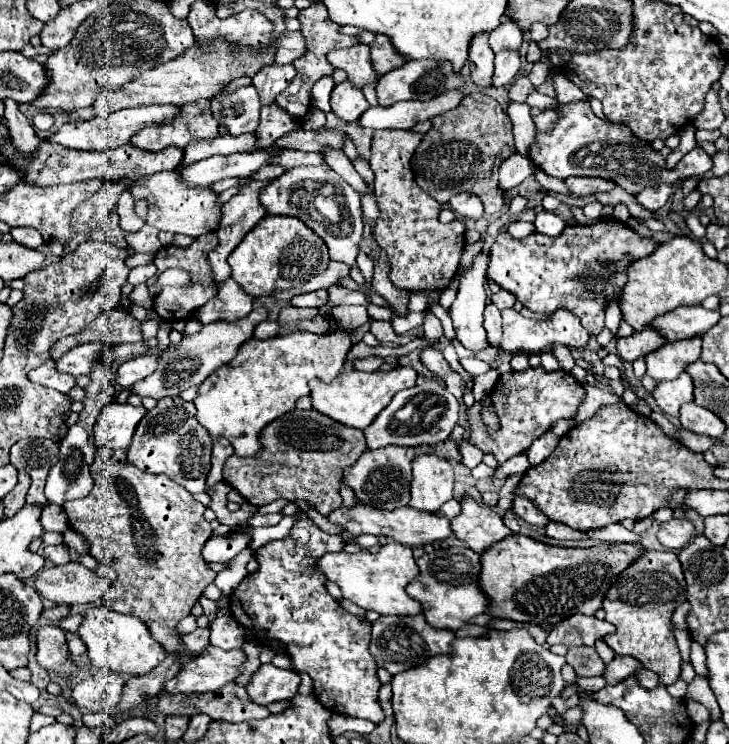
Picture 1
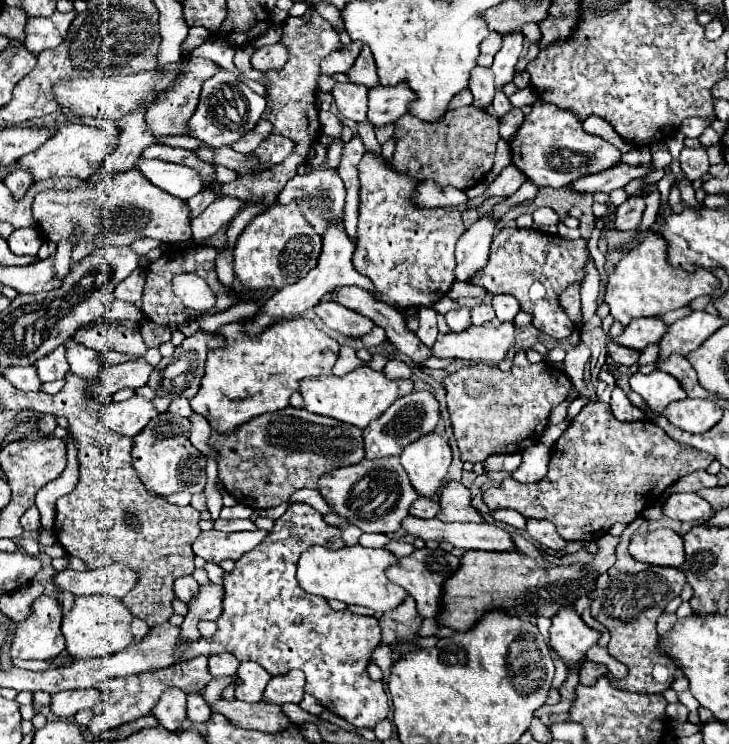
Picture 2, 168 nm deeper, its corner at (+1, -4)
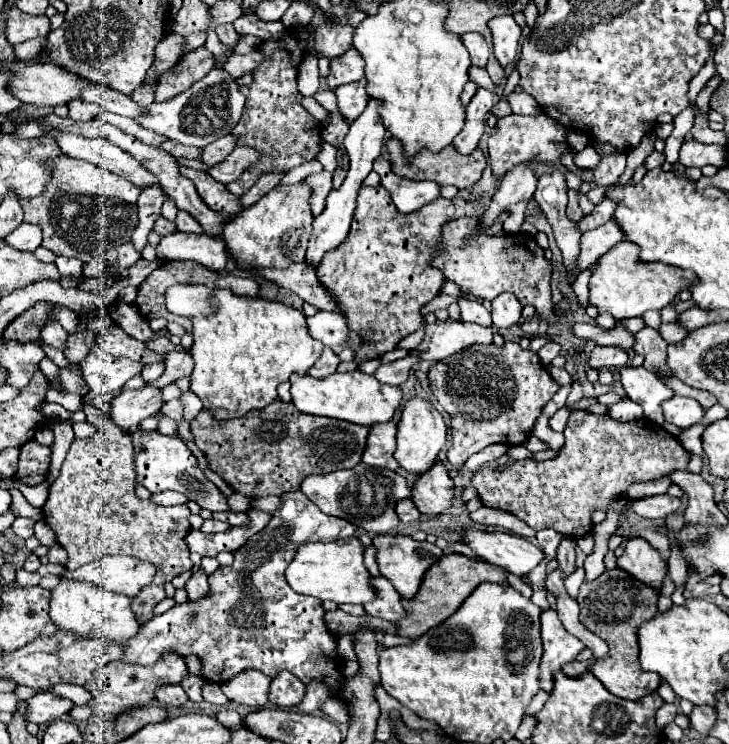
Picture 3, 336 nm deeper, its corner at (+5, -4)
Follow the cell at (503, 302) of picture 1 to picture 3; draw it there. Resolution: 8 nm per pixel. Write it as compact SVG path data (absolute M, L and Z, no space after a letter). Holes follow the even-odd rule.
M500 293L494 301L492 301L492 323L498 329L508 329L512 325L516 325L522 317L522 305L520 301L510 295L510 293Z

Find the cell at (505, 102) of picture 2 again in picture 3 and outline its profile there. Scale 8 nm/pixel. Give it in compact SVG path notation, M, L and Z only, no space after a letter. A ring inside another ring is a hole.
M470 67L468 77L470 77L474 83L478 83L480 87L488 89L488 91L494 91L494 87L496 87L496 85L492 83L492 79L488 77L488 71L486 71L486 69L480 69L480 67Z

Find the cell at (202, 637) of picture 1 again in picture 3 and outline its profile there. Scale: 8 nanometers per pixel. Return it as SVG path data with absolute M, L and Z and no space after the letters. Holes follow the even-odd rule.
M202 569L194 571L184 589L188 591L188 599L190 599L190 601L202 599L202 597L206 595L206 591L208 591L208 575L206 575Z

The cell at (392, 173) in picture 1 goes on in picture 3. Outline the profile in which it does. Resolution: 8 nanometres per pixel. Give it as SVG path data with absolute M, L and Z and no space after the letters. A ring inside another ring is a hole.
M360 187L360 193L358 193L358 203L356 203L356 211L354 211L354 219L352 219L352 227L350 227L350 233L346 237L346 241L342 245L338 245L338 249L332 249L330 253L326 253L326 257L322 259L322 265L318 265L316 269L316 277L318 281L322 281L322 287L328 291L328 293L334 293L334 301L338 301L338 311L346 317L346 323L348 323L348 329L350 329L350 347L354 351L354 363L356 367L360 367L360 363L368 361L368 359L376 359L376 357L382 357L386 351L392 351L396 349L398 341L404 339L406 335L418 331L422 327L422 315L420 315L420 309L440 293L442 285L444 285L444 275L440 273L440 269L434 269L430 265L430 259L432 255L436 253L436 243L438 243L438 237L440 237L440 231L442 231L442 225L446 221L450 221L454 217L454 205L452 201L448 199L438 199L422 207L421 209L414 211L414 213L408 213L408 215L402 215L398 213L398 209L394 207L390 195L386 193L384 187Z

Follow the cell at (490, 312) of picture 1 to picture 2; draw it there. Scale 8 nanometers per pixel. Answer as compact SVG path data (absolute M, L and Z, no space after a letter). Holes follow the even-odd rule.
M480 303L478 307L472 309L472 325L484 325L496 317L494 309L490 303Z

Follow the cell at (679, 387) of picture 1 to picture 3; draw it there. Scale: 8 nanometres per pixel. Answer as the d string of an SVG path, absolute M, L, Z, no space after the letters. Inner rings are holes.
M626 365L620 369L620 383L634 403L638 403L644 409L644 417L648 421L654 421L658 425L664 423L662 417L662 401L674 397L674 391L668 389L654 373L650 373L644 367L632 367Z

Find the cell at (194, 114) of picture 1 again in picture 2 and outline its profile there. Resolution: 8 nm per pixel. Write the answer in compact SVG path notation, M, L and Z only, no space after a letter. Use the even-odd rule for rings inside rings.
M190 57L190 63L184 69L184 73L180 75L180 79L158 99L158 103L150 105L148 111L146 111L146 125L150 125L154 141L162 141L164 137L170 137L170 135L188 135L188 131L190 131L188 121L194 115L194 109L198 107L198 97L200 97L202 83L206 79L210 79L218 69L220 67L214 61L200 59L200 57Z

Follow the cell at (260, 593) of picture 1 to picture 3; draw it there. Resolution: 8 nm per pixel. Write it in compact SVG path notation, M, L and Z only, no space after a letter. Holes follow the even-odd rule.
M284 493L280 497L280 505L274 511L270 523L262 533L256 533L234 553L234 563L218 567L208 579L210 579L210 591L206 597L198 601L186 601L182 605L174 605L164 615L152 617L136 637L126 641L126 651L120 661L124 663L136 663L136 665L154 665L164 651L174 651L178 655L196 655L202 665L202 675L210 683L226 683L232 677L236 677L244 669L256 669L262 671L268 677L276 677L280 671L294 673L302 683L310 683L310 679L322 679L326 685L332 687L332 691L340 691L342 673L340 673L340 659L336 655L336 641L330 635L326 623L324 623L324 609L318 599L298 595L290 589L290 585L284 579L284 571L294 559L294 553L298 545L308 541L338 541L348 539L354 535L356 525L350 525L350 521L324 515L304 493Z

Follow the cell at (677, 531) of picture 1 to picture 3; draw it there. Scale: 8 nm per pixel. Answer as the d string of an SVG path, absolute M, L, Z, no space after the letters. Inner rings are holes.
M636 537L626 541L624 553L616 559L616 565L636 581L650 585L652 589L660 589L666 575L666 563L660 559L658 551L652 549L644 539Z

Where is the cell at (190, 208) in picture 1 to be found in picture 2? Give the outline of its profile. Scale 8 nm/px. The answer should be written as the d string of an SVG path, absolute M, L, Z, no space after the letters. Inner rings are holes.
M138 169L120 173L112 187L108 181L98 187L82 187L74 191L44 191L34 199L34 219L42 227L46 239L58 243L68 237L74 225L82 225L82 241L104 243L104 245L130 245L134 239L152 237L162 243L176 243L190 239L190 207L184 201L170 197L170 193L150 185Z

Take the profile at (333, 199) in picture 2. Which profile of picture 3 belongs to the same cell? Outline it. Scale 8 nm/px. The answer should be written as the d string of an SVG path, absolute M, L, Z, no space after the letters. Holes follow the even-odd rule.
M322 171L318 175L310 175L306 183L312 187L312 215L320 215L326 207L326 197L332 191L332 173Z

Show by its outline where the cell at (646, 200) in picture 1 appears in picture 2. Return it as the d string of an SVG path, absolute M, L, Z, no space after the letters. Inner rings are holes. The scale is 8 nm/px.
M642 195L628 197L626 203L622 203L616 209L616 223L614 223L616 229L620 229L620 231L632 231L632 229L636 229L640 225L640 221L642 221L644 209L646 209L646 203L644 203Z

